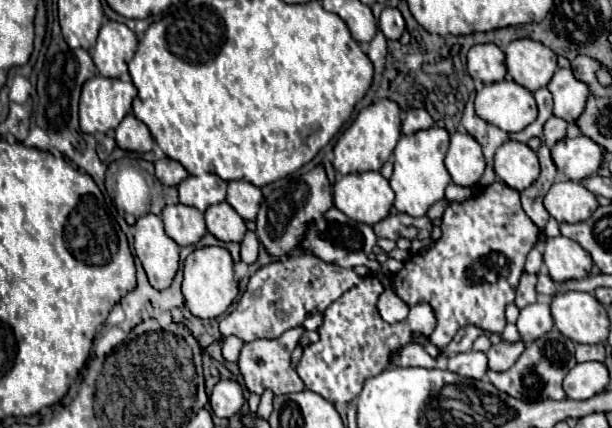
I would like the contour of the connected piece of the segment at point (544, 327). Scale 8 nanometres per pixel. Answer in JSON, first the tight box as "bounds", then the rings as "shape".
{"bounds":[517,303,553,343],"shape":[[[531,303],[521,309],[521,315],[517,319],[517,329],[525,343],[531,343],[541,335],[549,333],[551,327],[553,327],[553,319],[547,303]]]}

